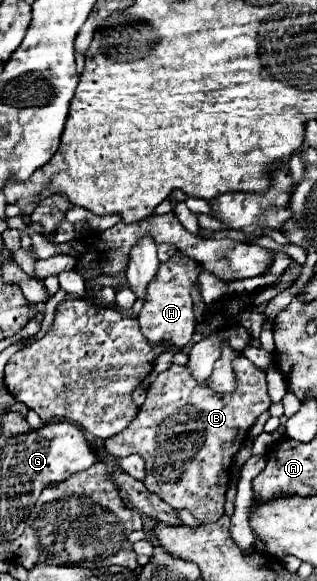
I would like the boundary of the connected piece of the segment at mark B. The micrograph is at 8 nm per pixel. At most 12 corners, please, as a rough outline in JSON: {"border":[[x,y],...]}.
{"border":[[234,358],[236,390],[158,374],[116,456],[202,524],[224,516],[232,460],[270,408],[266,374]]}

